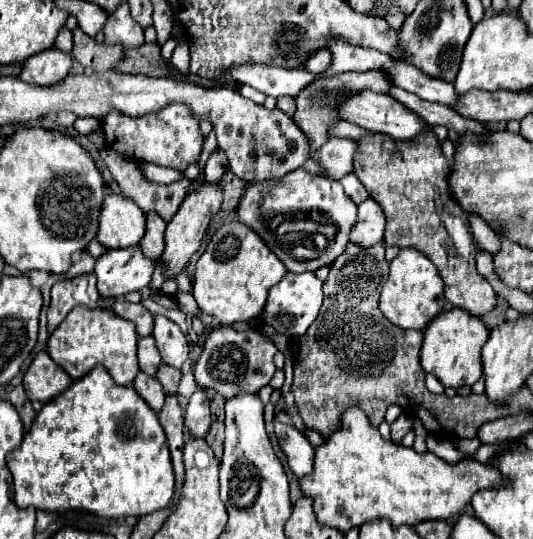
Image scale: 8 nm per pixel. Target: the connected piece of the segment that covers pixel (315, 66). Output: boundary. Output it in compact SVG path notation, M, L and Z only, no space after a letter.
M323 49L321 53L317 51L315 55L309 57L309 63L305 63L305 69L309 73L323 73L323 71L327 71L331 67L331 63L333 63L331 51L329 49Z

